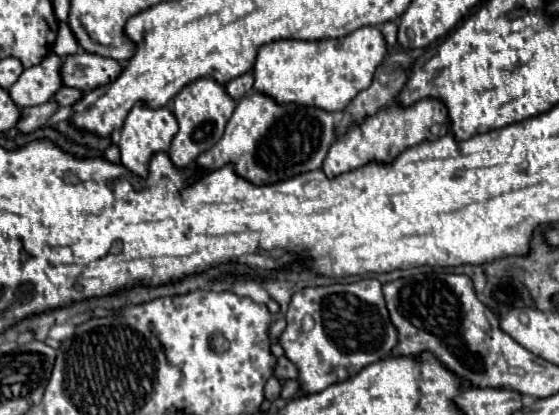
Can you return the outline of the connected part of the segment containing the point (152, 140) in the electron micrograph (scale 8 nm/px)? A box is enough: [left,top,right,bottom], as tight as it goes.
[119,103,177,177]

